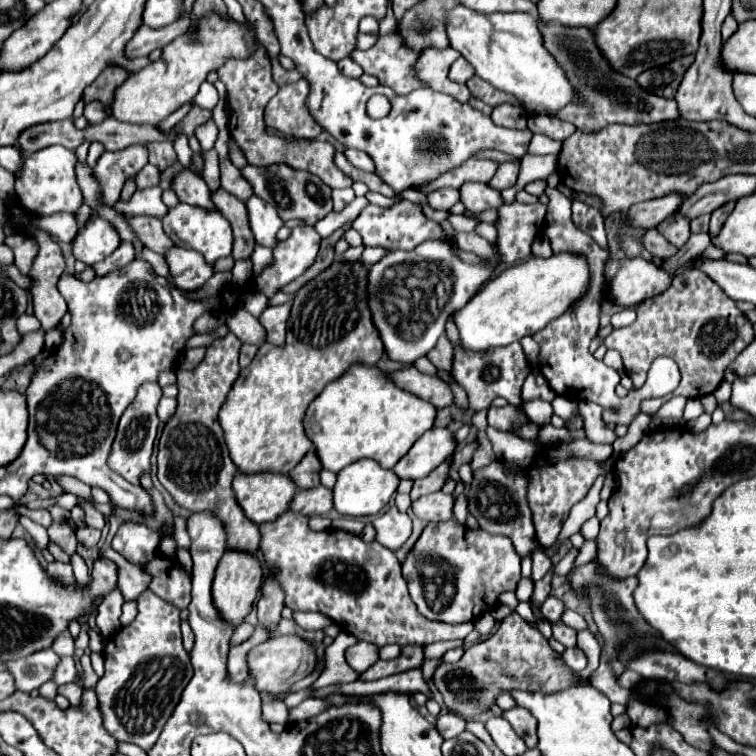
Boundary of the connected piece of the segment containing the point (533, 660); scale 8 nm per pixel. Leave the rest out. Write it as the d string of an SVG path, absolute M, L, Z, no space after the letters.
M510 614L504 618L504 624L500 624L500 628L490 636L490 640L486 638L470 646L458 662L438 664L432 674L432 684L444 696L444 702L450 710L470 720L472 716L488 710L498 694L512 688L552 694L566 690L568 686L590 682L574 680L572 672L560 662L560 656L552 652L540 630L528 626L518 614Z

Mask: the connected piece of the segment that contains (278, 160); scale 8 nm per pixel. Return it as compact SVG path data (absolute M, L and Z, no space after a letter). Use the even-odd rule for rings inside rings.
M256 42L256 50L248 58L228 58L220 66L220 70L216 70L216 74L218 74L220 80L222 80L222 74L224 74L224 84L228 88L230 136L232 136L234 144L244 152L250 166L266 168L266 166L272 166L272 164L286 164L294 170L306 170L306 172L318 176L330 188L352 186L352 178L348 178L334 164L334 154L336 154L334 144L320 142L320 146L312 146L312 140L304 140L304 138L284 140L284 138L270 134L266 130L262 108L278 92L278 84L272 78L272 64L270 64L270 58L266 54L266 48L260 42Z

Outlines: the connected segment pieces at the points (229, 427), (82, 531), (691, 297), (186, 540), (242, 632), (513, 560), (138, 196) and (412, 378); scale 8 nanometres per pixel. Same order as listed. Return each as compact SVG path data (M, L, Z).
M334 260L316 278L306 282L294 294L290 310L292 320L288 322L286 342L282 346L264 342L252 364L240 372L240 378L232 386L232 394L228 394L228 402L220 410L220 426L224 430L230 456L242 472L272 470L288 474L314 446L312 440L304 434L304 416L310 402L324 390L326 384L340 378L344 370L352 366L352 362L376 364L382 358L384 344L380 340L380 334L372 322L372 314L368 308L368 270L370 266L362 264L360 260Z
M86 526L86 528L78 528L78 530L76 530L76 536L78 536L78 540L84 542L86 546L96 546L98 540L100 540L100 530Z
M690 270L674 276L668 292L644 300L636 306L636 322L632 326L612 330L604 338L606 348L616 350L622 356L626 374L632 378L634 386L640 388L646 380L646 372L654 358L670 356L680 368L680 386L664 396L642 402L642 412L654 414L672 396L702 398L712 394L724 378L724 370L734 362L734 358L754 340L754 330L748 318L736 308L726 294L720 294L716 282L698 270Z
M178 516L174 518L175 532L174 538L176 540L177 546L181 548L190 549L191 539L186 530L187 518Z
M243 622L241 625L236 628L236 634L234 634L234 638L232 638L232 646L236 646L236 644L240 644L240 642L244 642L244 640L248 640L250 638L250 634L254 632L254 628L250 626L250 624L246 624Z
M454 518L428 524L402 564L410 596L420 614L438 622L468 622L496 606L500 592L516 590L520 560L506 536L470 530Z
M146 188L146 190L136 190L130 202L118 202L116 210L124 210L128 216L154 216L154 218L164 218L168 212L166 204L162 202L162 188Z
M414 366L398 370L398 372L390 372L390 374L392 374L392 380L400 388L432 402L436 408L448 408L454 404L454 394L452 394L450 386L446 382L442 382L438 376L422 374Z

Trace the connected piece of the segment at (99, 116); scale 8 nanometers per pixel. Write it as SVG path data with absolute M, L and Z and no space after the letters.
M98 100L90 102L86 108L84 108L84 118L88 120L88 126L94 126L94 124L100 124L104 118L106 118L106 106Z

